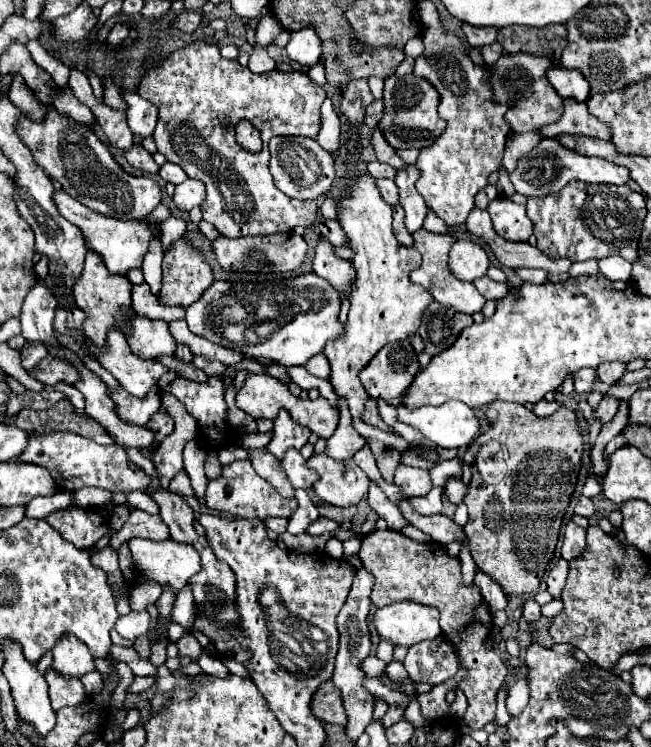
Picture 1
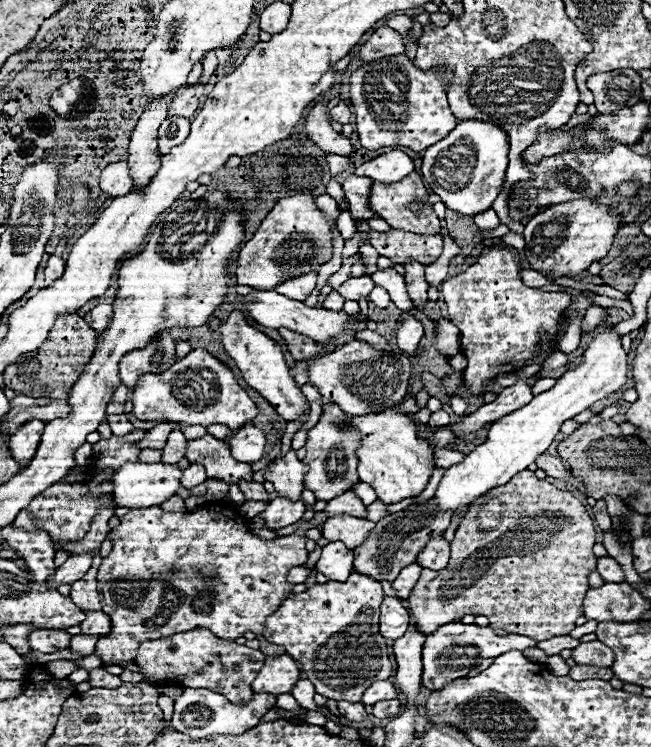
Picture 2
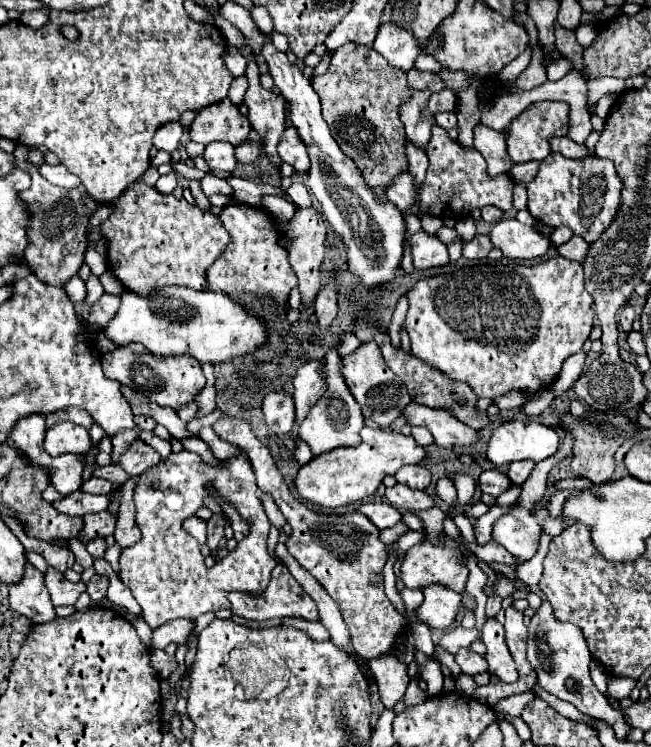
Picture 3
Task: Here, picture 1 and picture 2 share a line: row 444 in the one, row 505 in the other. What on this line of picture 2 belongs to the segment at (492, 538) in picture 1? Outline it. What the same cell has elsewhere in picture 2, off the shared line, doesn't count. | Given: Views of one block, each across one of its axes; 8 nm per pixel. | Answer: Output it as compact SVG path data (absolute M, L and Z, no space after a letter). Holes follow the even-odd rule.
M530 470L518 472L518 476L512 476L512 480L510 480L508 484L504 484L504 486L500 486L500 488L492 488L490 492L486 492L486 494L480 496L480 498L476 498L476 500L468 506L468 510L466 510L466 514L462 516L462 522L460 522L460 526L458 526L454 538L452 538L450 564L448 564L446 568L442 568L442 570L422 570L420 580L418 580L418 584L414 586L410 598L408 598L410 616L416 620L416 626L418 626L424 634L434 632L434 628L438 628L438 626L442 626L442 624L446 624L446 622L450 622L450 620L460 620L460 618L466 616L466 614L474 614L474 616L488 616L490 626L496 628L496 630L506 630L506 632L512 632L512 634L530 636L532 640L548 640L548 638L554 638L554 636L564 636L564 634L568 634L570 630L574 630L576 618L582 616L582 612L584 612L584 610L582 610L582 600L584 600L584 596L586 596L586 592L588 592L588 574L592 574L592 572L596 570L596 560L598 560L598 558L592 554L592 546L596 544L596 542L594 542L594 534L596 534L596 532L594 532L594 520L588 516L584 504L582 504L578 498L574 498L570 492L558 490L556 486L552 486L552 484L546 482L546 480L538 480L538 478L534 476L534 472L530 472ZM484 498L500 498L502 508L504 508L498 528L494 528L494 530L490 530L490 532L480 532L480 530L476 528L476 514L478 514L478 510L482 508Z

